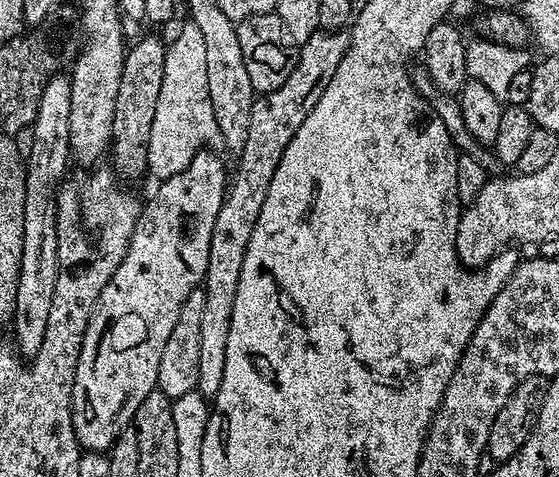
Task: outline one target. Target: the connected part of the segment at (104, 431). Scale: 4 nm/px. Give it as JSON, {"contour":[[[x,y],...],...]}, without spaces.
{"contour":[[[215,151],[194,154],[190,166],[186,166],[182,174],[159,181],[157,188],[160,189],[153,194],[149,204],[143,205],[130,238],[128,253],[126,258],[122,258],[122,266],[114,270],[110,282],[92,308],[72,391],[72,425],[81,449],[107,453],[119,438],[120,431],[131,425],[138,406],[142,406],[142,398],[157,391],[158,362],[162,358],[166,338],[170,338],[174,322],[178,322],[178,310],[182,310],[182,302],[190,298],[193,290],[203,285],[214,222],[218,218],[218,210],[224,205],[224,189],[230,179],[229,173],[224,173],[223,162],[212,152]]]}

